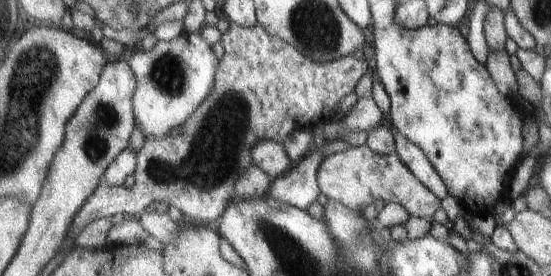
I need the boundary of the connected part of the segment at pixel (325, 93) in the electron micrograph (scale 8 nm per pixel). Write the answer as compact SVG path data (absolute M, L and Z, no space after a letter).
M230 22L230 28L227 33L222 35L221 41L225 54L220 59L220 66L216 73L216 86L209 94L209 97L195 110L195 113L183 125L181 134L167 137L150 137L144 140L144 144L137 153L137 165L134 173L134 184L130 187L123 187L120 190L113 189L104 183L100 185L93 195L87 200L87 203L79 210L75 216L72 228L70 229L71 237L75 242L76 237L92 222L101 218L112 218L114 215L129 213L133 217L140 217L144 211L153 205L155 202L166 203L169 206L175 206L179 211L188 215L191 221L199 224L213 225L219 224L219 221L226 210L229 202L232 202L236 193L236 181L244 174L244 171L254 164L252 158L252 149L261 140L271 140L283 143L291 134L296 133L297 130L309 130L317 125L324 124L324 127L333 123L339 116L340 111L337 103L347 97L349 93L356 93L356 87L361 81L361 78L367 74L367 63L361 58L360 54L347 56L331 62L317 62L299 51L293 44L281 39L279 36L272 36L263 26L257 24L255 27L244 28L238 23Z

